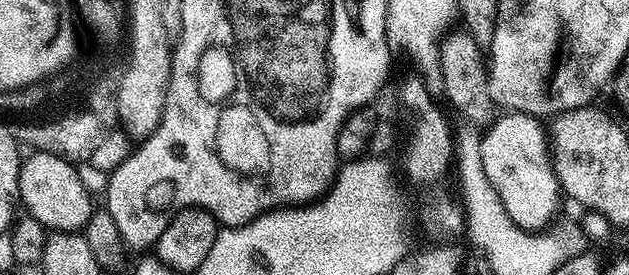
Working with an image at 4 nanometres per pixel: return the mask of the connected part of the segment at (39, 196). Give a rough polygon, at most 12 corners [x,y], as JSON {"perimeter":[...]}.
{"perimeter":[[33,150],[18,199],[49,232],[83,232],[94,210],[77,164]]}

